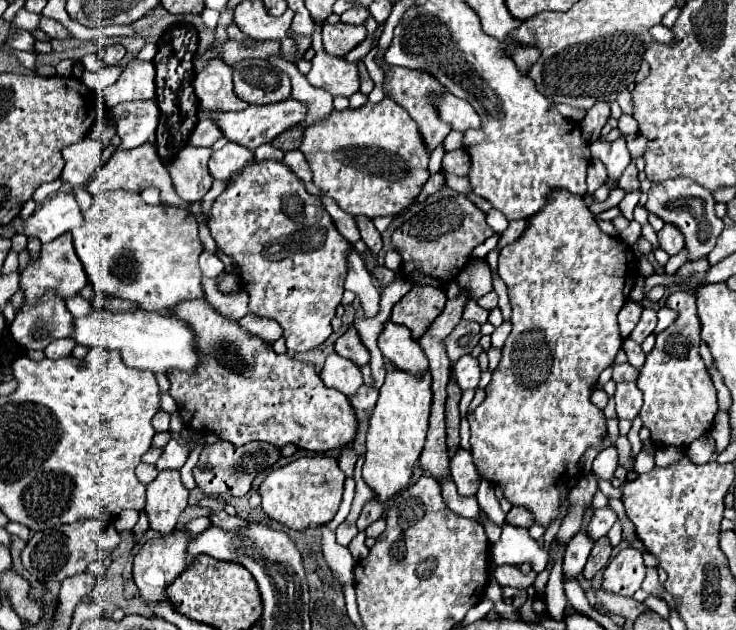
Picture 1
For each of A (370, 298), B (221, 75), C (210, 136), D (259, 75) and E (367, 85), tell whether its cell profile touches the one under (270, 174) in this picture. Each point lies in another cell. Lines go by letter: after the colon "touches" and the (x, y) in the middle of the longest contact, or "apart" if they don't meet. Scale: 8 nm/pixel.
A: touches (347, 268)
B: apart
C: apart
D: apart
E: apart

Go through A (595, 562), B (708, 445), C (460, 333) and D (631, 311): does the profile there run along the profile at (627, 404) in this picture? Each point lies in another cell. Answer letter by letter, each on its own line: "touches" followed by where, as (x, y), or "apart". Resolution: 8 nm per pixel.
A: apart
B: apart
C: apart
D: apart

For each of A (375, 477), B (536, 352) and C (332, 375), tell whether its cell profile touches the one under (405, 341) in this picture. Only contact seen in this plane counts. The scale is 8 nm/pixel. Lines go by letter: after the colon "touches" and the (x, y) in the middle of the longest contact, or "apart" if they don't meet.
A: touches (409, 372)
B: apart
C: apart

